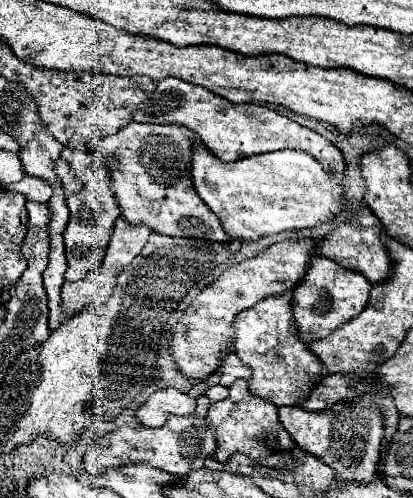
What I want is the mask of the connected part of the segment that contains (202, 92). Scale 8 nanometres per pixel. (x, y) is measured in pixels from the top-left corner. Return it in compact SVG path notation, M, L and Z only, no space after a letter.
M166 77L158 83L154 93L132 111L134 123L174 123L188 127L198 135L202 145L216 155L218 159L232 163L250 155L278 151L278 149L300 149L310 153L314 159L324 163L330 171L336 171L342 175L346 171L346 163L342 159L342 153L336 145L332 145L322 135L314 133L312 129L306 129L292 119L264 107L264 105L236 105L228 99L200 87L192 85L174 77Z

